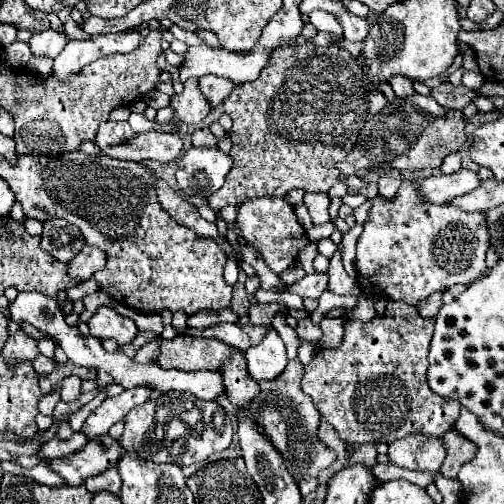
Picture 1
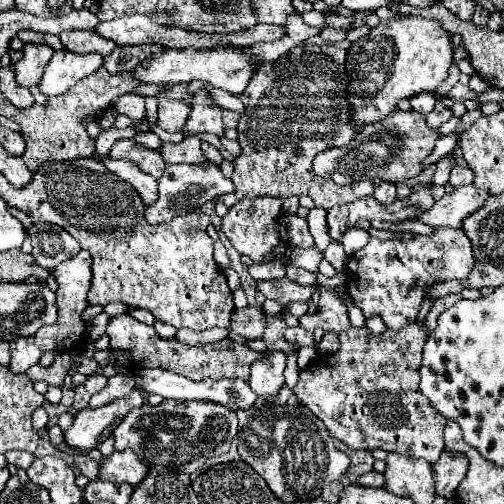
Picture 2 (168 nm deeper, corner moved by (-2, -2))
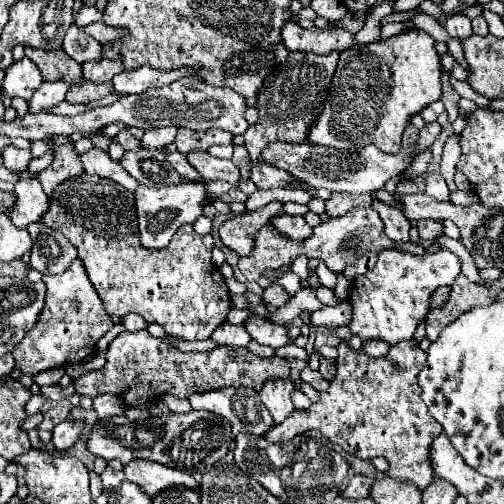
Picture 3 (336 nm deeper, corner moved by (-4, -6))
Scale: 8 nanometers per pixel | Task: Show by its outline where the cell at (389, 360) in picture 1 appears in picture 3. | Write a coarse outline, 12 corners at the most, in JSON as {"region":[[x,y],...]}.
{"region":[[413,339],[385,357],[341,341],[337,373],[267,439],[319,429],[393,479],[433,481],[443,431]]}

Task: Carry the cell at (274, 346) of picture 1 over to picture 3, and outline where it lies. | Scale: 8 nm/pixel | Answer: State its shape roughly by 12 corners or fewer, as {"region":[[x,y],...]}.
{"region":[[269,379],[259,391],[279,425],[295,407],[293,381]]}

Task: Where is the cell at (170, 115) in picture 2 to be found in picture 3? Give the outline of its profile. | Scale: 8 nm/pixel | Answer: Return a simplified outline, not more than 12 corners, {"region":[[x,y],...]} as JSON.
{"region":[[177,127],[147,131],[141,141],[147,149],[173,143]]}

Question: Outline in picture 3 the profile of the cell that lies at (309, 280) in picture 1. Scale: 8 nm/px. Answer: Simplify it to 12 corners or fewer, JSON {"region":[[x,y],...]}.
{"region":[[281,285],[263,291],[263,303],[283,305],[291,295]]}

